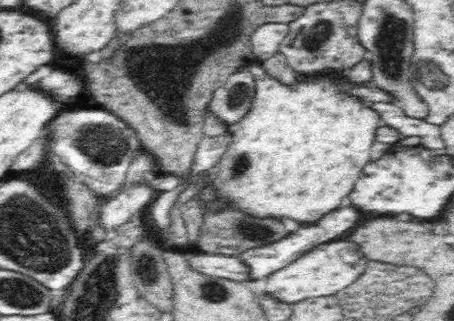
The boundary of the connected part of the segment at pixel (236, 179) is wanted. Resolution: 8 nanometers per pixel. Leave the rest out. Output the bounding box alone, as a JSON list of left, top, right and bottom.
[182,22,380,244]

